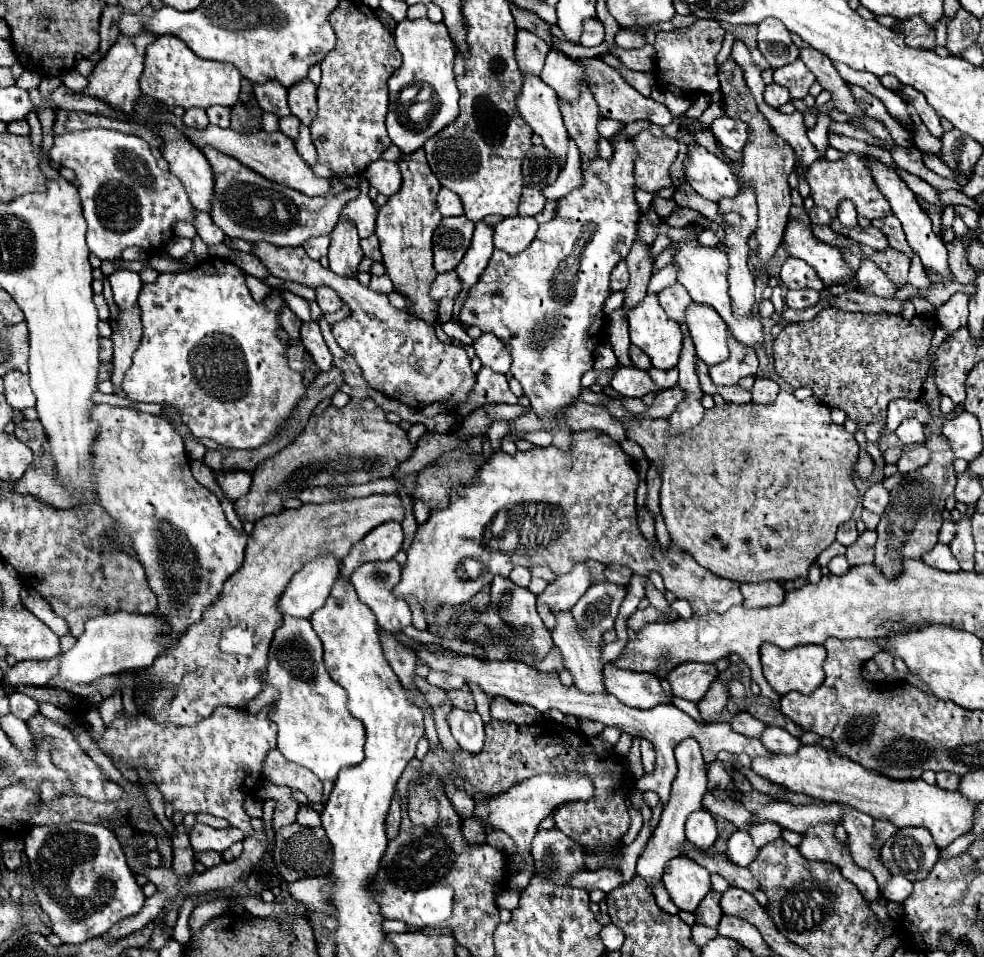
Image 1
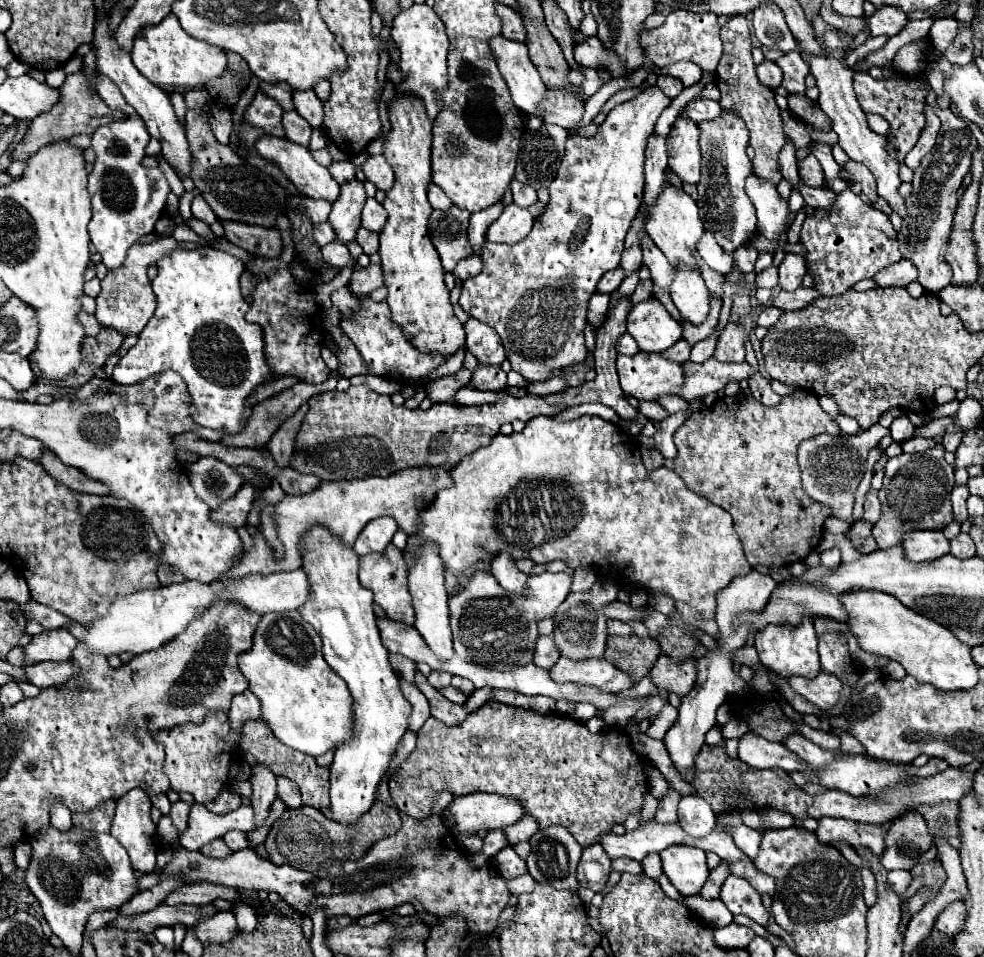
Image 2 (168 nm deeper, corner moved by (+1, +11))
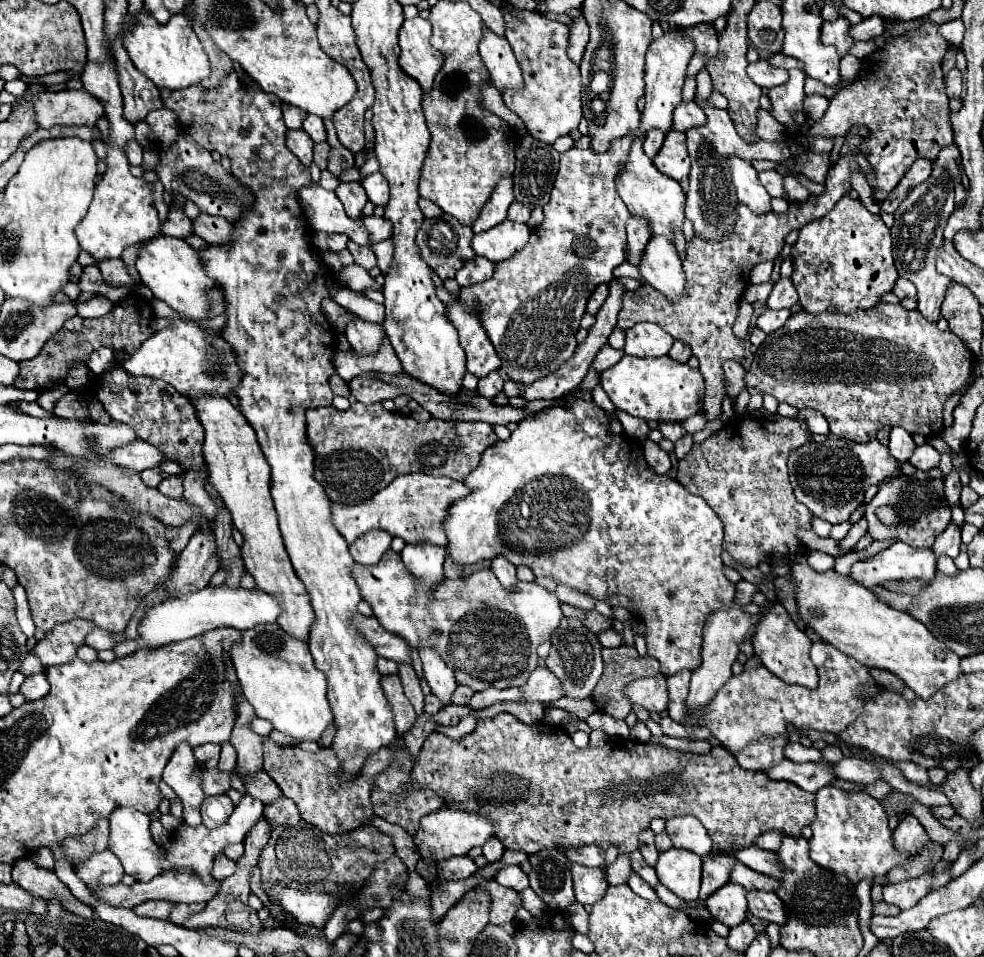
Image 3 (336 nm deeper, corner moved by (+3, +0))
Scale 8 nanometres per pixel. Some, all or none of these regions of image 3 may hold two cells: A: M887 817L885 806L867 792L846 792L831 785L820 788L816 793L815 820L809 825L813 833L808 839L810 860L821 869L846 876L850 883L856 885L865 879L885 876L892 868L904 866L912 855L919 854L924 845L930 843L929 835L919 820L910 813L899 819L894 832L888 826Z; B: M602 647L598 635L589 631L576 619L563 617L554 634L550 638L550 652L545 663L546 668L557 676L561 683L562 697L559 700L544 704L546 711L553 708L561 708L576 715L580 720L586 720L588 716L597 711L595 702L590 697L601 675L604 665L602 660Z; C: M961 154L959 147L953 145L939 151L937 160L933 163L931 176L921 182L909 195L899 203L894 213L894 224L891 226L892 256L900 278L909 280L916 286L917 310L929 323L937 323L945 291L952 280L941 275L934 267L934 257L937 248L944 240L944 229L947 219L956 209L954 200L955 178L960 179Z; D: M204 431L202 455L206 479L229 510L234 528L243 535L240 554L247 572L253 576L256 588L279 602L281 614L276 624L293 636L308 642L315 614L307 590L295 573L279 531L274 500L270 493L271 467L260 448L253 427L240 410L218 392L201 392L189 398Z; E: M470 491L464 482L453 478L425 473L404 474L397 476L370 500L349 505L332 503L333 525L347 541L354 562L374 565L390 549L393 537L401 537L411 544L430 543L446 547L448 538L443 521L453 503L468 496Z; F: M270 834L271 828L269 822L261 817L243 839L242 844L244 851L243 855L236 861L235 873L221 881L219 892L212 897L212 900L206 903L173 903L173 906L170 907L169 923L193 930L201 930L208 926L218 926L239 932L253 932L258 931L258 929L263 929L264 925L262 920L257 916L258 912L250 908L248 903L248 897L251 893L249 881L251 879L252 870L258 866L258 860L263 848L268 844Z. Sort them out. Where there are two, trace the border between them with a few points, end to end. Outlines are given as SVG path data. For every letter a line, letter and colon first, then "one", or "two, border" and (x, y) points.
A: two, border (893, 832), (894, 846), (911, 855)
B: two, border (562, 696), (574, 699), (589, 697)
C: one
D: one
E: two, border (392, 537), (384, 529), (373, 528), (359, 535), (348, 545)
F: two, border (206, 903), (201, 911), (191, 915), (181, 925)

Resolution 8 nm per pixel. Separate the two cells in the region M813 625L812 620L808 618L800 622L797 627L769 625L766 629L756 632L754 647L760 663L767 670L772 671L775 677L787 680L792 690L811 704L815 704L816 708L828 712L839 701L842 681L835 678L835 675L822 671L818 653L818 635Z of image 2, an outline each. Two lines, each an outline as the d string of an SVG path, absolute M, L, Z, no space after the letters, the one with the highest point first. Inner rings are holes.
M807 618L797 627L769 625L766 629L756 632L754 647L760 663L767 670L772 671L775 677L784 679L790 677L815 678L822 671L822 667L818 653L818 635L815 633L813 625L812 620Z
M820 671L813 679L790 677L785 680L792 690L824 712L830 711L839 701L842 681L835 678L835 675Z

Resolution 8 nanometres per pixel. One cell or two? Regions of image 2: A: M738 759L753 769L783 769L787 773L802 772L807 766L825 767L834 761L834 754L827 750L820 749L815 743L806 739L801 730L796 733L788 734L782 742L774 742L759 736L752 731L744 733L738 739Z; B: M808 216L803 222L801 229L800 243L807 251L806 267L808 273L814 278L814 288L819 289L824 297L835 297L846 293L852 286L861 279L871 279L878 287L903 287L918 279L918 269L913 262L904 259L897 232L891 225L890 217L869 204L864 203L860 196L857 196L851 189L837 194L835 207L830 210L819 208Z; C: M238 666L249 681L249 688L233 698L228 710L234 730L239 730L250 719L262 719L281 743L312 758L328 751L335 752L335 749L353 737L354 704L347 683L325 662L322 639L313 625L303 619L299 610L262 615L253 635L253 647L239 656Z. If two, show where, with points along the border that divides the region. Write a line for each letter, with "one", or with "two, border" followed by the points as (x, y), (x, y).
A: two, border (782, 741), (787, 748), (802, 758), (808, 765)
B: two, border (903, 259), (900, 258), (881, 268), (874, 275), (874, 278)
C: two, border (248, 688), (259, 701), (261, 718)

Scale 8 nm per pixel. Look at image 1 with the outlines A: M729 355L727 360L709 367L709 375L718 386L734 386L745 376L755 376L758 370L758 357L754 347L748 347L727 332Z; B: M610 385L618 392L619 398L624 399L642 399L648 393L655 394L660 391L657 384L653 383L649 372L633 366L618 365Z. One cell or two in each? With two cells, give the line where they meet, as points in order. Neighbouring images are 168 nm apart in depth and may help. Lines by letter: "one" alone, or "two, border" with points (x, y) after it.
A: one
B: one

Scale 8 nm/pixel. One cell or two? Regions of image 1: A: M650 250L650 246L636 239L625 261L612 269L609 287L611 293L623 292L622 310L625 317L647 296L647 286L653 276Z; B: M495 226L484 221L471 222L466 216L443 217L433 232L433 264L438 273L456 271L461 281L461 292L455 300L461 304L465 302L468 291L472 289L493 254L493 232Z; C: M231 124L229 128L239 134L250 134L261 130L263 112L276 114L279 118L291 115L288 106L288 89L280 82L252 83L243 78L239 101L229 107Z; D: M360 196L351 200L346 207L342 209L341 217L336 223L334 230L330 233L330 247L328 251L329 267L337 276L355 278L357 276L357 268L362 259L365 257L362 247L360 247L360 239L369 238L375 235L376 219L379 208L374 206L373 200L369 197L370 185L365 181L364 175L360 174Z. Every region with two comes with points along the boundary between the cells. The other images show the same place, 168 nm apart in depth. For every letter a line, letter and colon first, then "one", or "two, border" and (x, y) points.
A: two, border (625, 261), (624, 263), (628, 268), (628, 280), (623, 291)
B: two, border (475, 223), (467, 250), (455, 270)
C: two, border (253, 83), (252, 94), (256, 103), (263, 111)
D: two, border (341, 216), (346, 216), (352, 221), (361, 238)

